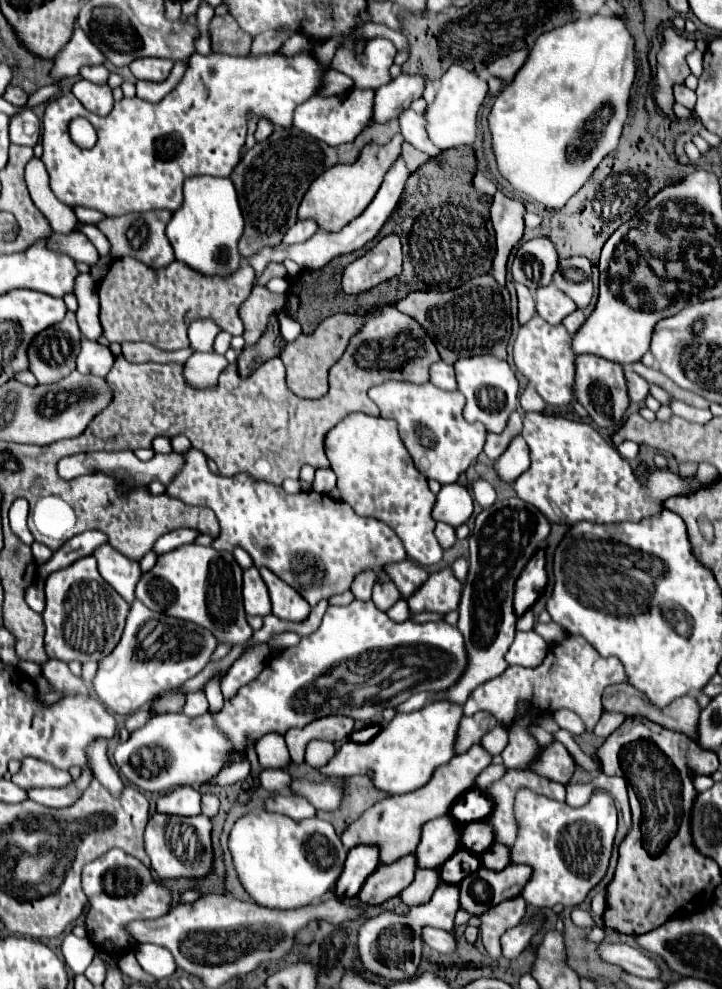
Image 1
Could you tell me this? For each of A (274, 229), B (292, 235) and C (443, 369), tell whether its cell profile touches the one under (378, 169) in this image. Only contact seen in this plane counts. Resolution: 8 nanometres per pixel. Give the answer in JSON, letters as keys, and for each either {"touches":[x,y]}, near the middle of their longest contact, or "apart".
{"A":{"touches":[309,186]},"B":{"touches":[311,219]},"C":"apart"}

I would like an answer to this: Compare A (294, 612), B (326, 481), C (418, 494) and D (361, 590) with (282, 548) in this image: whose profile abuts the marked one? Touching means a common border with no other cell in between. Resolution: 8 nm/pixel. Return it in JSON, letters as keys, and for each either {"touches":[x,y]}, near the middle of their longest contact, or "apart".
{"A":{"touches":[287,584]},"B":{"touches":[319,492]},"C":{"touches":[380,520]},"D":{"touches":[360,573]}}

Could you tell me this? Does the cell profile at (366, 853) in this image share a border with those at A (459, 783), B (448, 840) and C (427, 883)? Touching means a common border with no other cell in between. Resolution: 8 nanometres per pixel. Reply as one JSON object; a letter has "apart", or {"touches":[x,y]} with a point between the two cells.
{"A":{"touches":[370,846]},"B":"apart","C":"apart"}

